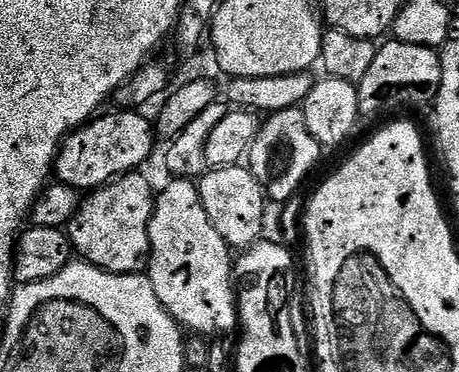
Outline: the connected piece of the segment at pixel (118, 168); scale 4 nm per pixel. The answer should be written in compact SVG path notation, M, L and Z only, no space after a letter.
M121 111L125 113L102 112L86 125L80 125L74 133L65 136L61 150L57 153L55 177L60 184L70 185L79 191L92 191L103 189L118 177L123 177L142 168L141 164L153 153L153 137L155 138L155 125L148 121L141 111Z

